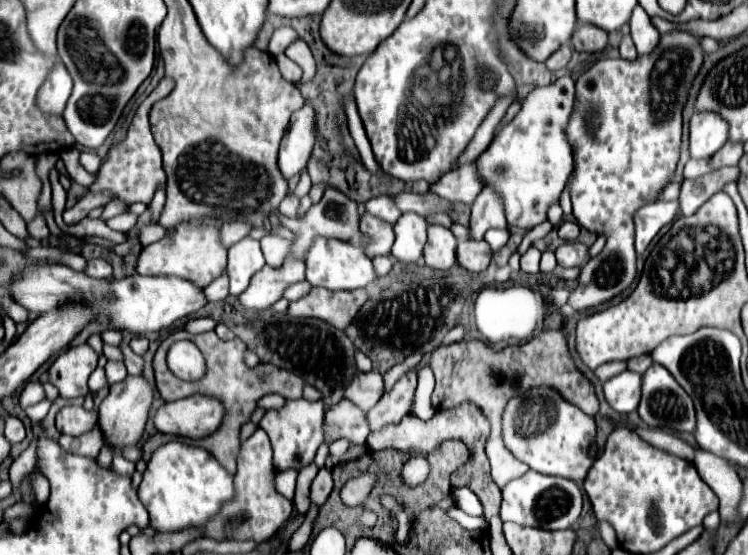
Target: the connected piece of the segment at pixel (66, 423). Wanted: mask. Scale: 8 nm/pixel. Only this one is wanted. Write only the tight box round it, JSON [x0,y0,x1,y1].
[57,406,97,436]

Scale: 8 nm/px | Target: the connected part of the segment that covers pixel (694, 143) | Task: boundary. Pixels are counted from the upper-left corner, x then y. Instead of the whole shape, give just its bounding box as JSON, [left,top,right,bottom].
[691,112,729,158]

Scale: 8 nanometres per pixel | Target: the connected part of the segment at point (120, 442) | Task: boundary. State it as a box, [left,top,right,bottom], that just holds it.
[99,376,155,452]

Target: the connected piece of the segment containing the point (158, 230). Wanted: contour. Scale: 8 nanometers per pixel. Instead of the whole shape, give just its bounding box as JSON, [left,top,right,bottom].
[139,224,167,246]

